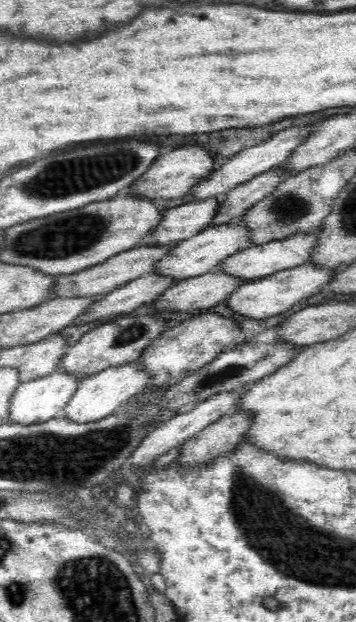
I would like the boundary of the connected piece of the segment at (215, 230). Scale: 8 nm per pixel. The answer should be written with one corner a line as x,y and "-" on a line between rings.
242,218
229,224
212,225
206,227
199,234
188,238
188,240
179,241
171,248
170,254
166,254
158,264
154,273
162,276
169,276
181,281
184,278
200,276
216,270
228,256
252,246
250,231
244,228

